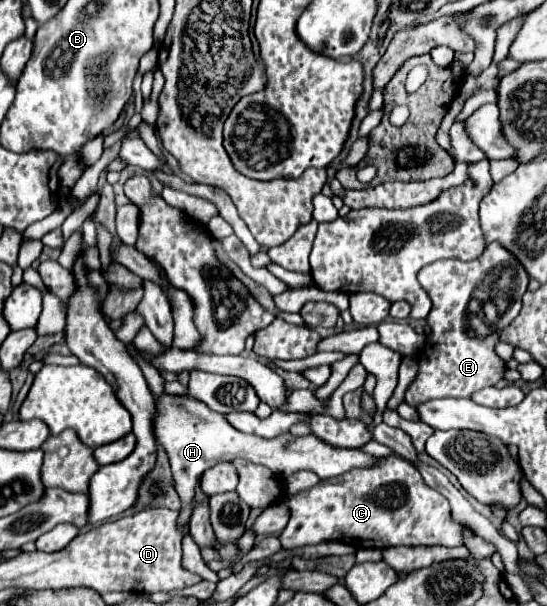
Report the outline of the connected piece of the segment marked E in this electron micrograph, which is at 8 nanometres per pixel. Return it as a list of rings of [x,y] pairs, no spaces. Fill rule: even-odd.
[[[491,242],[485,252],[471,262],[461,262],[457,258],[433,262],[429,266],[423,266],[417,278],[433,302],[433,308],[427,316],[431,334],[427,336],[427,344],[419,352],[419,374],[409,386],[405,400],[411,406],[417,406],[433,398],[471,396],[485,386],[495,386],[505,372],[505,362],[495,354],[495,344],[499,342],[501,328],[509,326],[521,310],[521,296],[525,294],[529,284],[529,274],[525,274],[525,268],[499,242]]]

